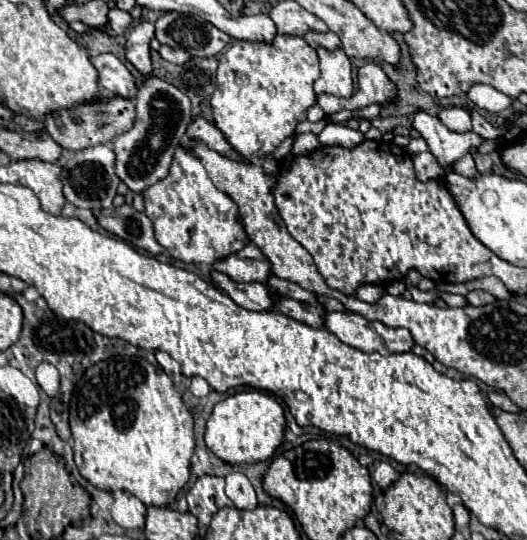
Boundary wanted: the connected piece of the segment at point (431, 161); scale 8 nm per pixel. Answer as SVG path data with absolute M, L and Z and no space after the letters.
M432 152L414 154L414 156L412 156L412 162L414 162L414 172L416 172L416 176L418 176L422 182L444 176L442 166L436 162L436 158L432 156Z

